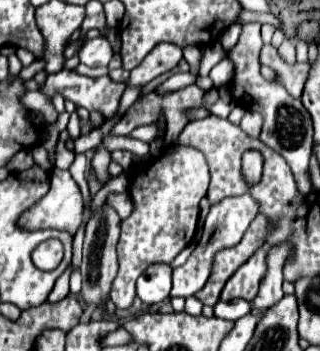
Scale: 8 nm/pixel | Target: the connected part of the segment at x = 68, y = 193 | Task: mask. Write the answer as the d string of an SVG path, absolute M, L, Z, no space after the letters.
M55 169L51 173L51 189L21 215L18 225L30 231L57 229L75 235L81 225L81 213L83 197L77 183L69 171Z

